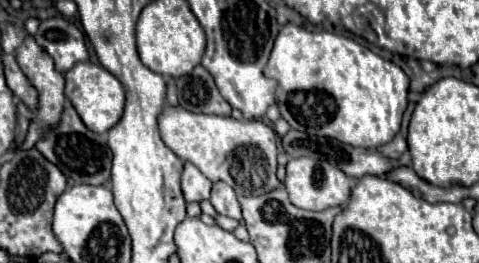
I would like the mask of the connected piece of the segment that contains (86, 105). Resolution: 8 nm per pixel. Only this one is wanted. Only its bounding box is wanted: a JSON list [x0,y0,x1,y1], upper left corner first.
[64,61,124,133]

